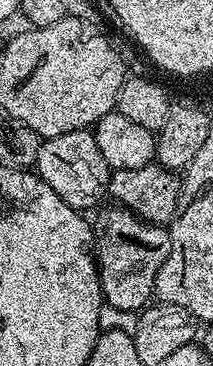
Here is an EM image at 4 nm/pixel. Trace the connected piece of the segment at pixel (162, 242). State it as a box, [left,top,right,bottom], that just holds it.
[92,209,170,312]

